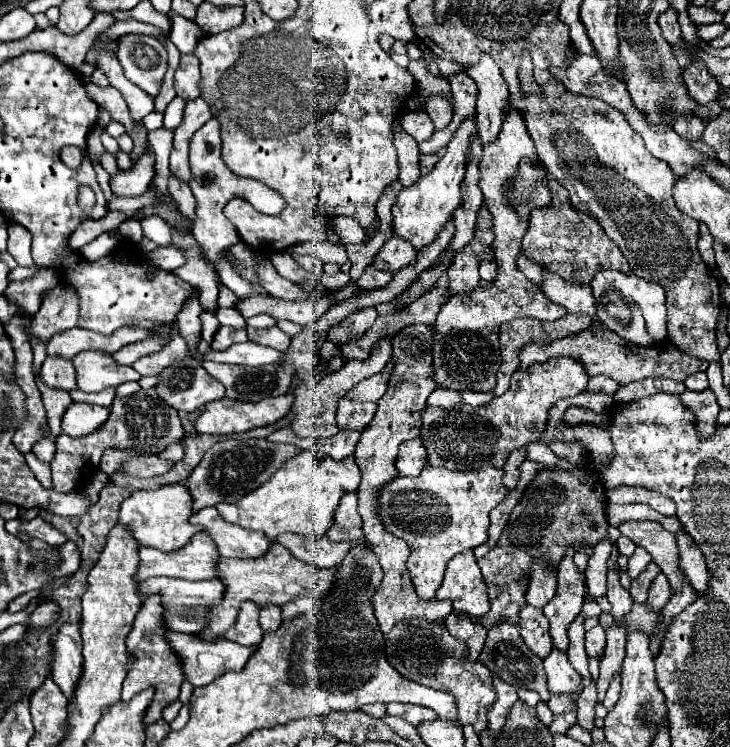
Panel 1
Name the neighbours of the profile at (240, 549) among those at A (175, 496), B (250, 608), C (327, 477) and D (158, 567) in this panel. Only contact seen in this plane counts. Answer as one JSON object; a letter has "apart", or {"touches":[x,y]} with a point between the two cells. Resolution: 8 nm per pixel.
{"A":{"touches":[194,524]},"B":"apart","C":{"touches":[241,526]},"D":{"touches":[212,540]}}

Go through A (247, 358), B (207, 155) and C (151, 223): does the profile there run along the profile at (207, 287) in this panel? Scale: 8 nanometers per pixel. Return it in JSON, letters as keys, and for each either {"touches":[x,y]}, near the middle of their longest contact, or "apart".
{"A":"apart","B":{"touches":[204,257]},"C":{"touches":[172,236]}}

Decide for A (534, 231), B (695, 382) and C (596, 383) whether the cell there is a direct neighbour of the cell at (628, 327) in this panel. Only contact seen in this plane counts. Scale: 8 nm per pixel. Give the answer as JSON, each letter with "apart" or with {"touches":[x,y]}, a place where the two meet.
{"A":{"touches":[609,269]},"B":"apart","C":"apart"}

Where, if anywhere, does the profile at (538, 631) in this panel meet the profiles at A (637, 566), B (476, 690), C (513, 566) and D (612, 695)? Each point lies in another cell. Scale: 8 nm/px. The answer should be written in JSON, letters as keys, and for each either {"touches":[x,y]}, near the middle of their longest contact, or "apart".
{"A":"apart","B":"apart","C":{"touches":[519,614]},"D":"apart"}

